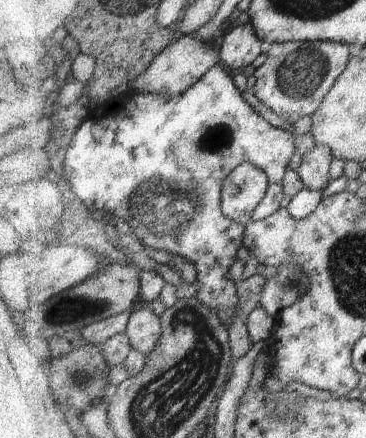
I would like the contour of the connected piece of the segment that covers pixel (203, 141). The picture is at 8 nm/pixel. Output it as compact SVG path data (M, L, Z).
M221 63L212 67L196 84L180 94L164 93L163 95L153 92L145 92L139 90L128 90L125 94L111 97L106 102L95 106L83 121L71 139L71 142L61 147L53 154L50 166L54 172L55 177L66 189L68 195L76 195L79 197L90 210L99 209L106 215L109 213L117 215L122 220L126 220L130 225L135 236L141 241L148 250L164 249L171 255L177 255L189 260L198 271L197 280L199 281L199 289L195 297L201 300L201 303L210 307L221 320L224 326L233 325L236 320L236 313L240 305L240 297L236 288L236 283L229 276L229 269L235 265L237 261L237 251L239 247L244 245L244 235L246 232L246 224L234 222L229 219L222 212L222 184L224 179L229 177L230 173L235 171L238 165L244 163L252 163L264 171L268 175L270 186L268 187L265 199L261 201L259 207L253 212L252 221L262 220L273 215L279 208L282 207L282 201L287 196L284 193L283 180L285 174L289 171L289 161L295 155L295 143L293 143L293 136L287 130L274 127L263 119L261 115L257 115L253 111L253 107L243 99L239 91L235 87L233 81L233 72L225 68Z

